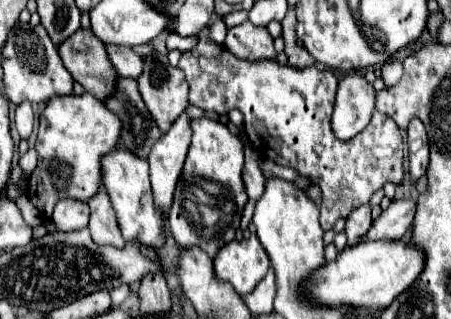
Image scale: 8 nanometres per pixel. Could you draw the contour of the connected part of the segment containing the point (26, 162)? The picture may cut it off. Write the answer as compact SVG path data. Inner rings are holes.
M29 147L29 151L25 155L21 155L21 159L19 159L19 167L23 173L31 173L35 169L35 165L37 165L37 153L33 147Z

